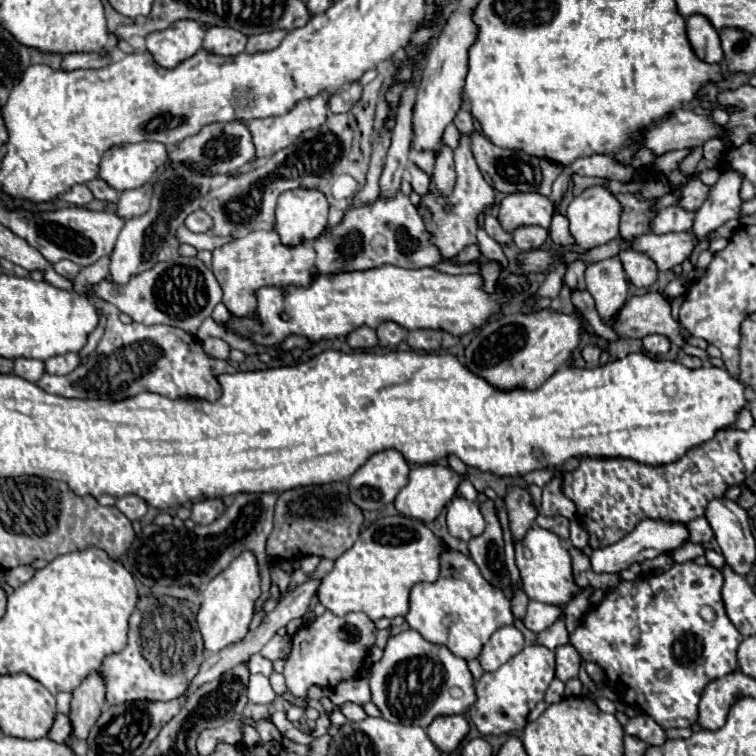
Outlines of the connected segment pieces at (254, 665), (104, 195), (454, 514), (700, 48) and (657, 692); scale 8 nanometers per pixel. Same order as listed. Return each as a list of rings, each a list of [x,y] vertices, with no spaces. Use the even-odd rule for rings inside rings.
[[[254,654],[250,660],[248,660],[248,666],[250,666],[250,672],[252,674],[264,674],[264,676],[270,676],[274,672],[272,668],[272,662],[260,654]]]
[[[102,178],[90,180],[86,186],[92,190],[94,198],[98,198],[98,200],[102,200],[102,202],[118,202],[118,192],[112,190]]]
[[[462,496],[452,498],[448,504],[448,514],[446,514],[446,524],[452,536],[468,542],[474,536],[480,536],[486,528],[484,516],[480,514],[478,506],[474,502],[468,502]]]
[[[690,16],[686,18],[686,36],[694,50],[694,54],[708,62],[708,64],[720,64],[722,62],[722,48],[720,38],[714,26],[704,16]]]
[[[696,562],[674,564],[670,570],[652,576],[638,576],[632,582],[622,580],[606,598],[590,608],[582,624],[570,634],[572,646],[586,662],[596,662],[604,672],[610,688],[632,706],[632,698],[642,712],[646,712],[658,726],[690,728],[698,720],[698,702],[704,686],[710,680],[722,678],[738,668],[736,650],[744,636],[734,628],[722,604],[722,572],[714,566],[700,566]],[[712,606],[716,618],[706,622],[700,618],[700,608]]]

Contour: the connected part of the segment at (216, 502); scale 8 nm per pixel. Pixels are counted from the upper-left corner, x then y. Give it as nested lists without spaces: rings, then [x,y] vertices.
[[[212,498],[212,500],[200,500],[200,502],[194,502],[190,506],[190,518],[196,522],[196,524],[210,524],[214,522],[218,516],[222,516],[224,512],[224,502],[220,498]]]

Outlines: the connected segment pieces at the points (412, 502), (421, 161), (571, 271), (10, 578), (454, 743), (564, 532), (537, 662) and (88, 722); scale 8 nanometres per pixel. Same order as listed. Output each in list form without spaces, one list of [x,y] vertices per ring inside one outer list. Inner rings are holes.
[[[440,464],[416,466],[410,470],[408,484],[398,492],[394,506],[402,516],[430,524],[454,496],[460,476]]]
[[[414,149],[410,150],[410,160],[423,170],[428,176],[432,177],[435,154],[427,150],[426,152],[416,152]]]
[[[570,262],[566,264],[568,270],[566,270],[566,284],[572,288],[572,290],[584,290],[584,266],[582,262]]]
[[[18,566],[18,568],[6,570],[4,574],[6,574],[6,582],[8,582],[12,588],[18,588],[20,584],[24,584],[26,580],[32,578],[34,568],[32,568],[32,566]]]
[[[462,714],[436,716],[436,720],[426,728],[426,734],[442,752],[454,752],[468,734],[468,720]]]
[[[538,516],[536,518],[536,524],[540,526],[540,528],[544,528],[544,530],[550,530],[550,532],[554,532],[554,534],[558,534],[562,540],[568,540],[568,536],[570,536],[570,530],[568,530],[568,520],[564,518],[564,516]]]
[[[528,644],[496,672],[482,674],[482,678],[476,682],[478,700],[470,708],[470,718],[482,736],[498,736],[510,730],[522,730],[526,726],[528,712],[540,700],[544,700],[544,692],[554,678],[554,660],[554,650],[540,644]]]
[[[92,672],[72,692],[72,704],[70,704],[70,714],[68,714],[72,722],[72,740],[66,742],[70,748],[74,740],[86,740],[104,704],[106,704],[104,702],[104,680]]]

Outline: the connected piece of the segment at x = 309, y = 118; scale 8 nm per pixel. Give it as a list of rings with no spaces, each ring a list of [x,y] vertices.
[[[320,92],[314,98],[300,100],[286,116],[270,116],[262,120],[250,120],[248,128],[254,138],[256,156],[268,156],[282,148],[288,148],[302,132],[318,128],[328,118],[328,94]]]

